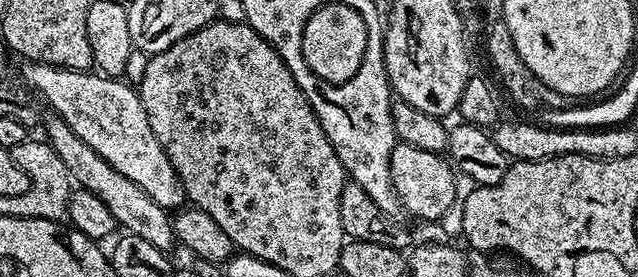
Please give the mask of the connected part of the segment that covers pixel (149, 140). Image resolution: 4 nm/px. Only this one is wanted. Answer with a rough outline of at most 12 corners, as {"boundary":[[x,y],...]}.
{"boundary":[[28,63],[27,88],[154,203],[185,204],[140,94]]}

